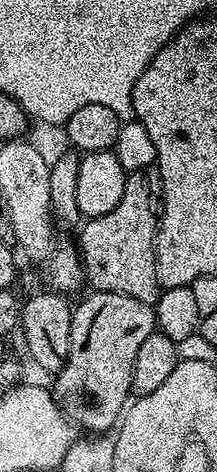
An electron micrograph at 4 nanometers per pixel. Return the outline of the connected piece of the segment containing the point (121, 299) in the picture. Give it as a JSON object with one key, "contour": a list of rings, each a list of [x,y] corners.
{"contour":[[[101,290],[89,295],[75,303],[70,356],[66,356],[66,364],[55,374],[56,383],[51,383],[50,389],[57,408],[73,426],[84,432],[108,432],[119,423],[126,409],[132,394],[134,359],[146,336],[157,333],[157,317],[153,307],[134,300],[134,296]]]}

